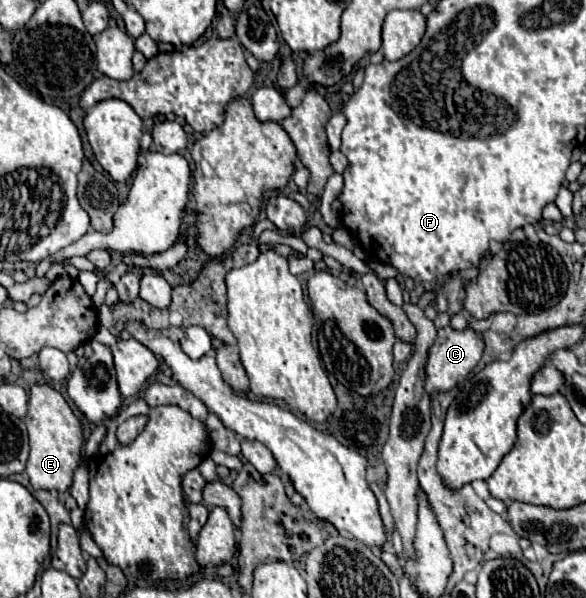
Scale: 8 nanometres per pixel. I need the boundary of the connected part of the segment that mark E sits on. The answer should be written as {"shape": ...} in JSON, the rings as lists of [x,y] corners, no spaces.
{"shape":[[[48,384],[32,386],[28,398],[28,414],[26,414],[26,428],[30,438],[30,456],[26,464],[26,472],[34,490],[58,490],[66,492],[72,486],[74,470],[84,462],[82,458],[82,428],[78,418],[74,416],[72,408],[64,400],[60,392],[50,388]]]}

